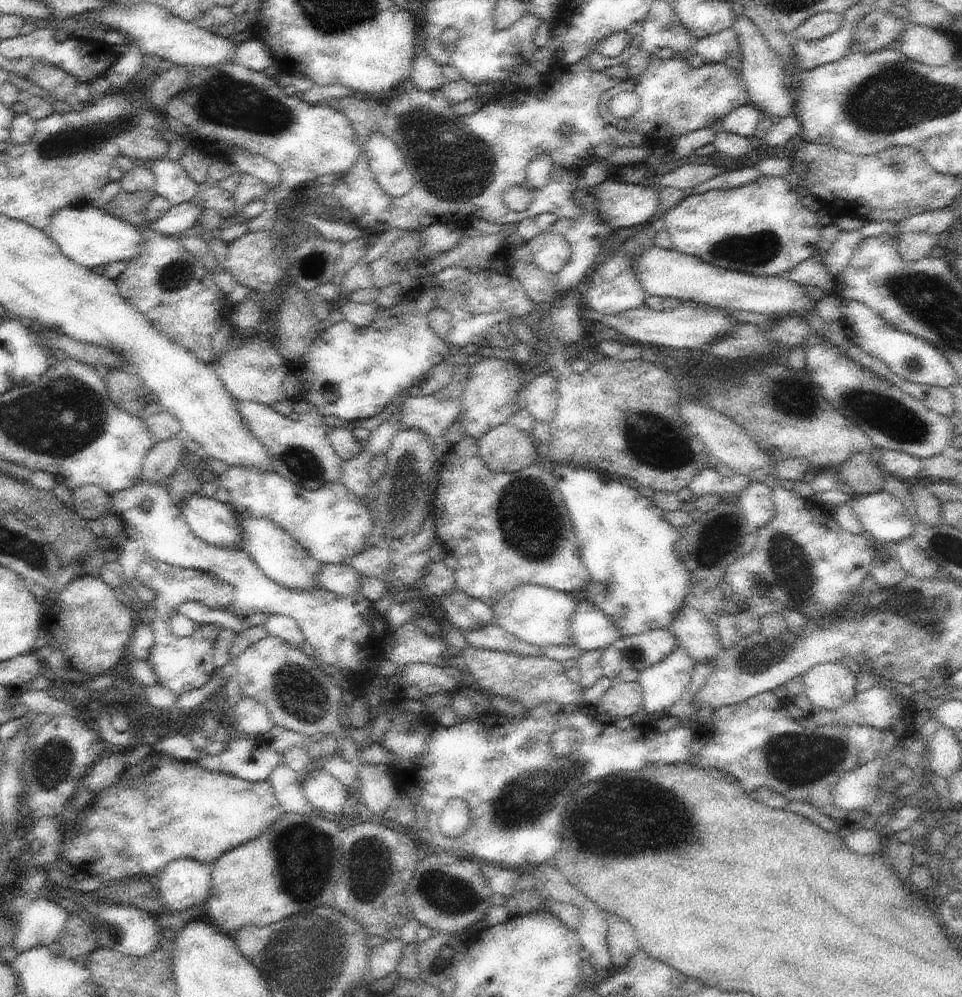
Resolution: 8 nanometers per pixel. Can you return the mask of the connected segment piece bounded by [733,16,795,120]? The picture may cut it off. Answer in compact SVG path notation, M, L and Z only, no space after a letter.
M737 16L733 28L737 30L739 44L741 44L741 78L747 86L749 102L753 106L759 106L759 110L765 116L773 116L775 120L787 118L789 114L795 112L795 96L791 92L791 86L785 84L785 74L781 70L777 54L771 50L771 46L755 28L755 24L749 22L745 16Z

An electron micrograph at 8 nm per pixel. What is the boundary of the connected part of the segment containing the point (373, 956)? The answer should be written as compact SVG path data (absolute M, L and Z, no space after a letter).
M387 940L377 948L371 948L369 954L369 970L371 970L371 980L383 980L387 974L395 972L399 960L403 960L403 948L401 940Z

